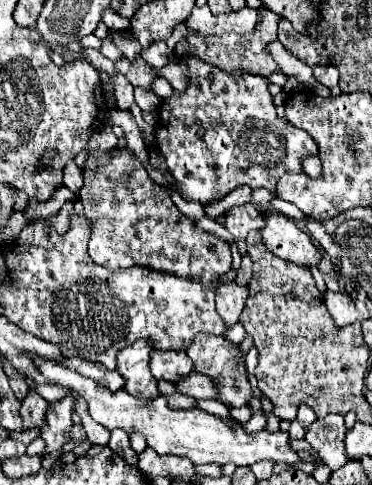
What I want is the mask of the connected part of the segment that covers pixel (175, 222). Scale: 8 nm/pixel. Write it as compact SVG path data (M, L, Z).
M120 148L112 162L98 170L86 160L84 172L86 178L78 198L84 204L84 216L92 224L88 254L96 264L108 270L142 266L192 278L200 284L220 282L220 278L230 272L232 256L228 244L218 236L202 232L188 216L180 214L168 192L154 184L140 162L126 150Z

